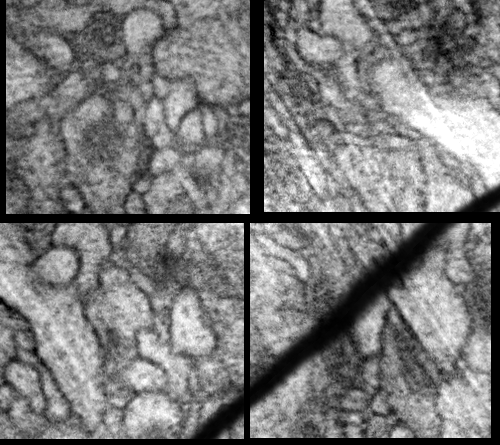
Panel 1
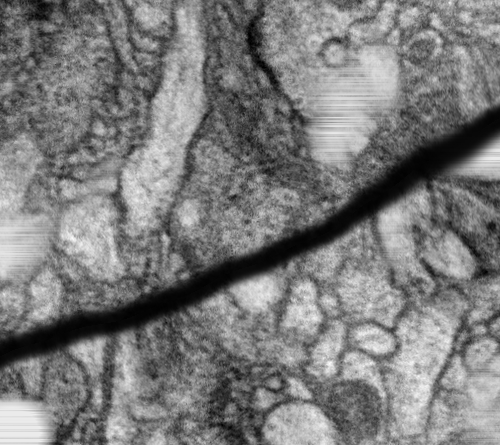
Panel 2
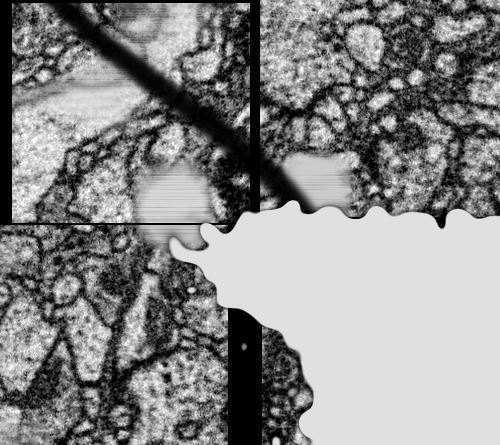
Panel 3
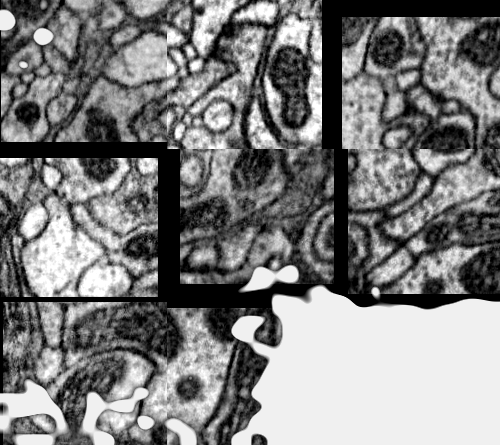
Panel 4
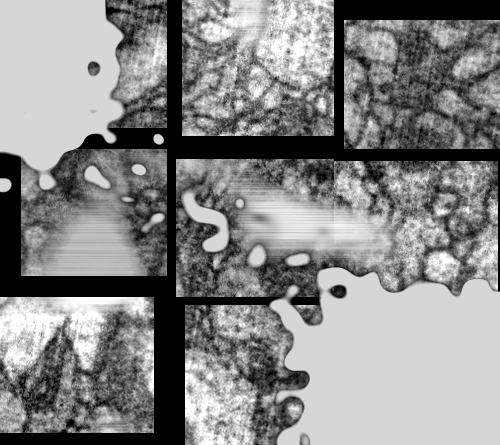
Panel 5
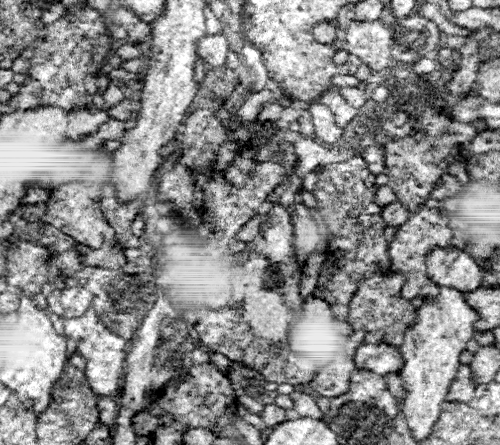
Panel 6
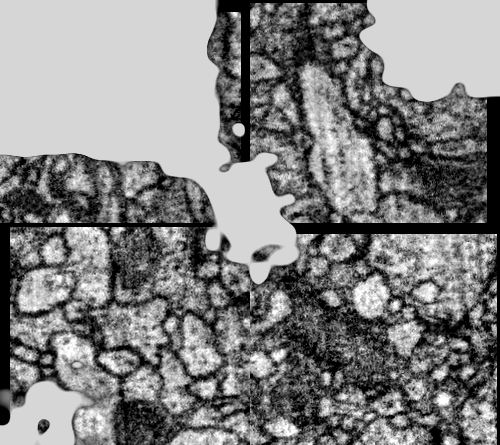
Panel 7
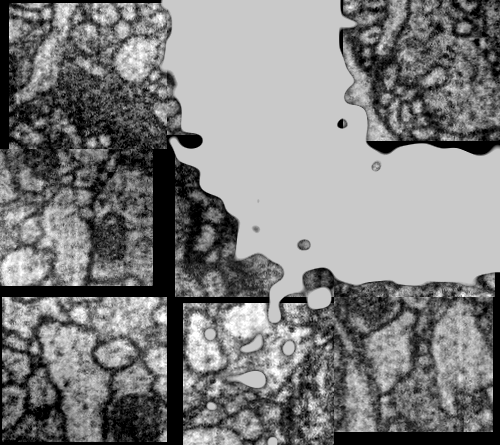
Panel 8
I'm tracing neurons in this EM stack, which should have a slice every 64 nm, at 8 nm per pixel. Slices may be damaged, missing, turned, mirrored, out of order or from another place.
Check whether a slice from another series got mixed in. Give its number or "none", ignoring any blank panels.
4

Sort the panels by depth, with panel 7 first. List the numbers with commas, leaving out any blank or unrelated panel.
7, 8, 2, 6, 3, 1, 5

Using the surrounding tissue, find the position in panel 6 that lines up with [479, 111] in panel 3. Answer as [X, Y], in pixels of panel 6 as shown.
[483, 103]

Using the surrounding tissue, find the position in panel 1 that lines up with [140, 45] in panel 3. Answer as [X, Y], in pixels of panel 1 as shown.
[377, 29]

